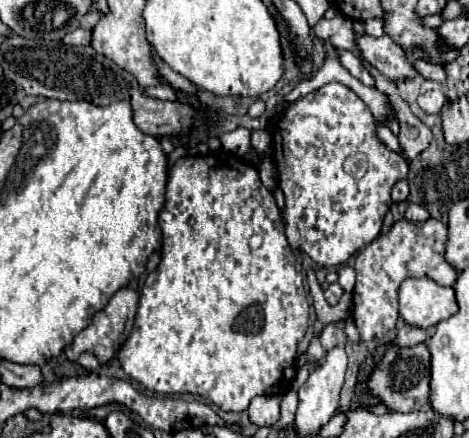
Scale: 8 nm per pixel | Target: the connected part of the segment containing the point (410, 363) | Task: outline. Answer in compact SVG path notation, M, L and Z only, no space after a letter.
M425 343L415 347L389 347L369 377L369 391L377 395L391 411L407 413L429 409L429 349Z

